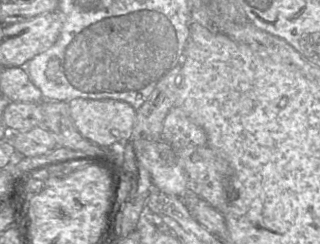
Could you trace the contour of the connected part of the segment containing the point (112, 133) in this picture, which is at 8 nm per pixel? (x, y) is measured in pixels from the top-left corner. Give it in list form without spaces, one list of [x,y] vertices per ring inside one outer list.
[[[76,98],[68,102],[79,133],[99,147],[124,145],[132,139],[136,110],[114,99]]]

